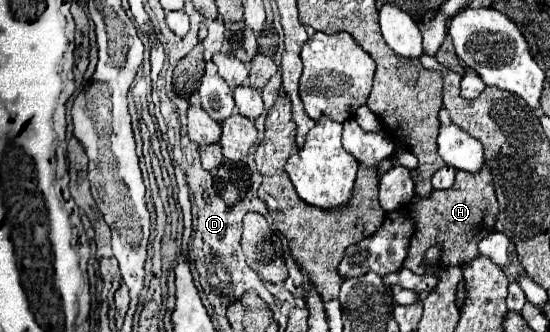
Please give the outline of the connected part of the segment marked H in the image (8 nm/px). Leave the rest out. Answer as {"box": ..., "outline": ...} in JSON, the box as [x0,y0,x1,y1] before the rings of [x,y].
{"box":[404,164,498,274],"outline":[[[484,164],[480,172],[456,172],[456,182],[448,190],[432,190],[430,198],[416,198],[410,202],[410,218],[414,220],[414,236],[410,238],[404,268],[414,274],[426,272],[426,250],[432,246],[442,248],[442,264],[464,266],[480,256],[478,244],[482,238],[496,232],[498,200],[492,184],[490,166]]]}

